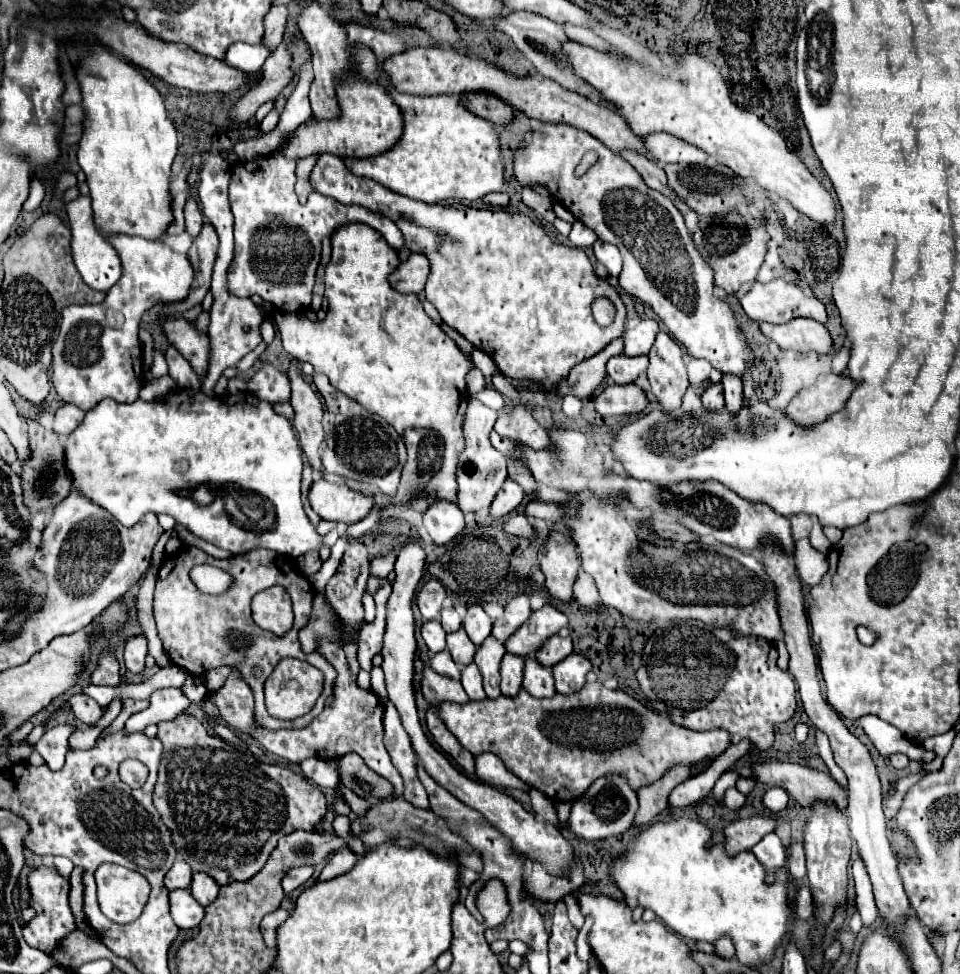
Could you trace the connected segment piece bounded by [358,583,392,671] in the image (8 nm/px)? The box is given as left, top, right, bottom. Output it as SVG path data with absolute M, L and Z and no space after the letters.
M382 583L372 593L376 601L376 619L372 623L366 623L358 637L358 661L364 671L372 669L372 657L378 655L382 649L382 635L384 635L384 625L386 625L386 599L390 591L392 591L390 583Z

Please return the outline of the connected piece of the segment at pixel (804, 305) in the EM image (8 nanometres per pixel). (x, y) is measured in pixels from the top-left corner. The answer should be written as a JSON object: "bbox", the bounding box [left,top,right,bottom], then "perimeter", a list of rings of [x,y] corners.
{"bbox":[740,279,828,325],"perimeter":[[[774,279],[766,285],[760,285],[760,283],[754,283],[752,289],[740,299],[742,303],[742,309],[744,313],[752,319],[752,321],[766,321],[766,323],[774,323],[774,325],[780,325],[780,323],[788,323],[790,319],[796,319],[796,317],[810,317],[818,323],[826,323],[828,319],[828,313],[826,313],[826,307],[822,301],[818,301],[816,297],[808,297],[804,295],[804,291],[796,285],[790,285],[782,279]]]}

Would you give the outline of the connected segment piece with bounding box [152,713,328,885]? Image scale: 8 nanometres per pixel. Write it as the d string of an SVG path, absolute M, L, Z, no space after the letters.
M190 713L158 723L158 739L164 743L164 763L160 765L158 781L152 793L154 807L160 811L164 825L172 831L172 843L176 843L178 857L188 861L194 873L204 871L212 875L218 885L250 879L264 867L280 835L296 829L312 831L326 815L328 801L316 783L288 767L280 769L278 765L266 765L254 759L250 751L236 749L220 737L210 735L208 729Z

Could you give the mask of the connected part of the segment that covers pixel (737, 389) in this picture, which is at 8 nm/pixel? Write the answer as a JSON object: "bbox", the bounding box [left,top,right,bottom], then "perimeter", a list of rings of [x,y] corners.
{"bbox":[722,375,742,409],"perimeter":[[[722,375],[724,385],[724,397],[728,409],[738,409],[742,405],[742,381],[736,379],[736,375]]]}

